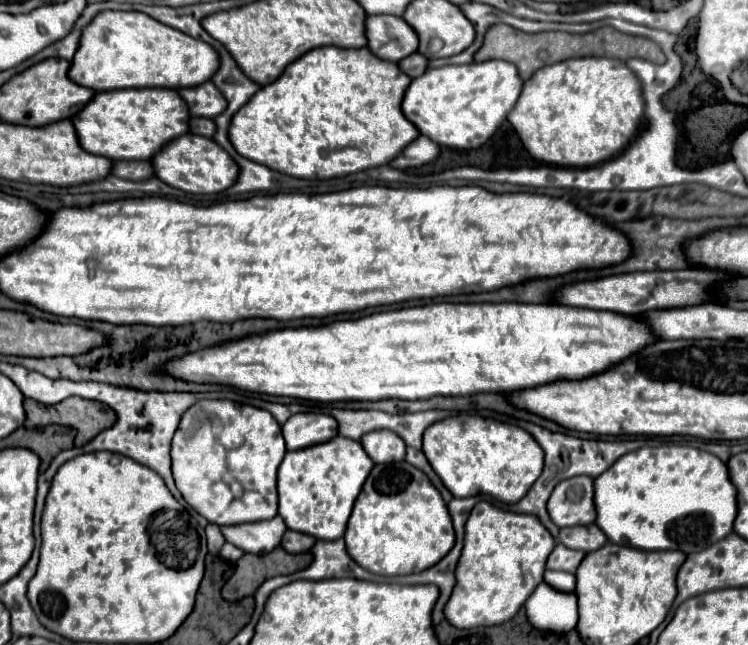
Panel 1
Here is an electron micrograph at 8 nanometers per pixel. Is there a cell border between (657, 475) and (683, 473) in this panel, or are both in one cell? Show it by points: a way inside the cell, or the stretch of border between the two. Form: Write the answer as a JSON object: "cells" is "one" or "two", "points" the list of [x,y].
{"cells":"one","points":[[670,476]]}

